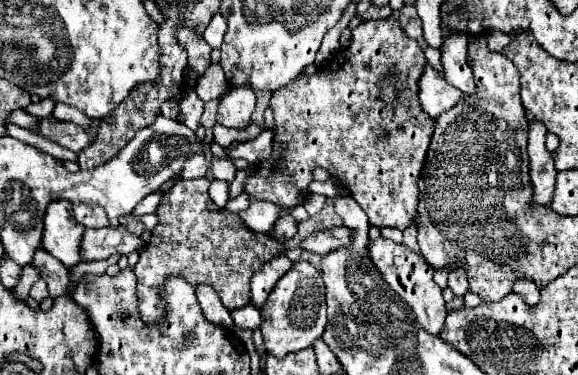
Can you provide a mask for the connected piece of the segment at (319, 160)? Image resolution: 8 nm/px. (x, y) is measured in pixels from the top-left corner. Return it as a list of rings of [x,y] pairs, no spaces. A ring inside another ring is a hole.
[[[393,17],[359,23],[353,29],[347,53],[351,57],[341,57],[339,51],[327,67],[319,69],[315,75],[309,75],[307,79],[305,75],[301,75],[301,79],[297,77],[293,83],[289,83],[289,87],[281,87],[281,91],[275,91],[271,97],[269,107],[273,109],[275,117],[273,153],[269,159],[261,161],[257,168],[249,173],[245,193],[249,195],[249,201],[269,201],[283,207],[283,213],[273,225],[273,235],[277,235],[277,239],[289,241],[297,233],[297,221],[291,217],[291,211],[297,205],[301,205],[303,199],[309,195],[307,187],[313,181],[315,167],[323,167],[333,177],[339,177],[349,189],[349,195],[369,215],[369,223],[375,227],[395,227],[403,231],[417,215],[417,181],[435,127],[435,121],[421,111],[417,99],[417,83],[427,59],[419,43],[407,37],[401,29],[401,23]],[[389,67],[393,67],[393,71],[401,71],[401,99],[397,99],[393,107],[389,107],[381,99],[379,87],[381,75],[385,75]]]

